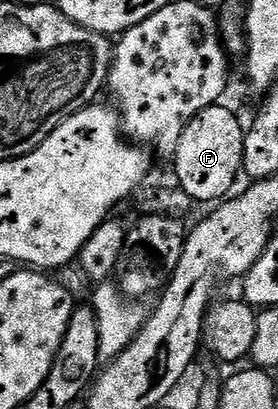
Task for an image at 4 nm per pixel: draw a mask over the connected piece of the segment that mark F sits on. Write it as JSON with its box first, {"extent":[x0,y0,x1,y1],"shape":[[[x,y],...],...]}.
{"extent":[174,103,245,202],"shape":[[[224,103],[204,109],[182,131],[182,139],[174,154],[175,184],[183,189],[185,195],[192,198],[193,202],[223,202],[233,192],[231,189],[236,185],[236,176],[241,176],[244,168],[245,132],[245,126],[240,126],[239,119]]]}

